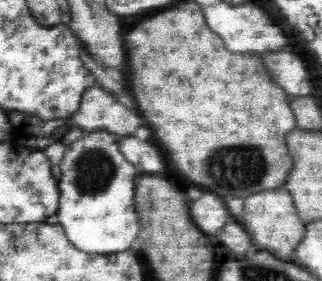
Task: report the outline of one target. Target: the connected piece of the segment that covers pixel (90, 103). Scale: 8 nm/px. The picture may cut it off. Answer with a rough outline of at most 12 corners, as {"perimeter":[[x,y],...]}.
{"perimeter":[[95,86],[65,124],[133,137],[145,120]]}

